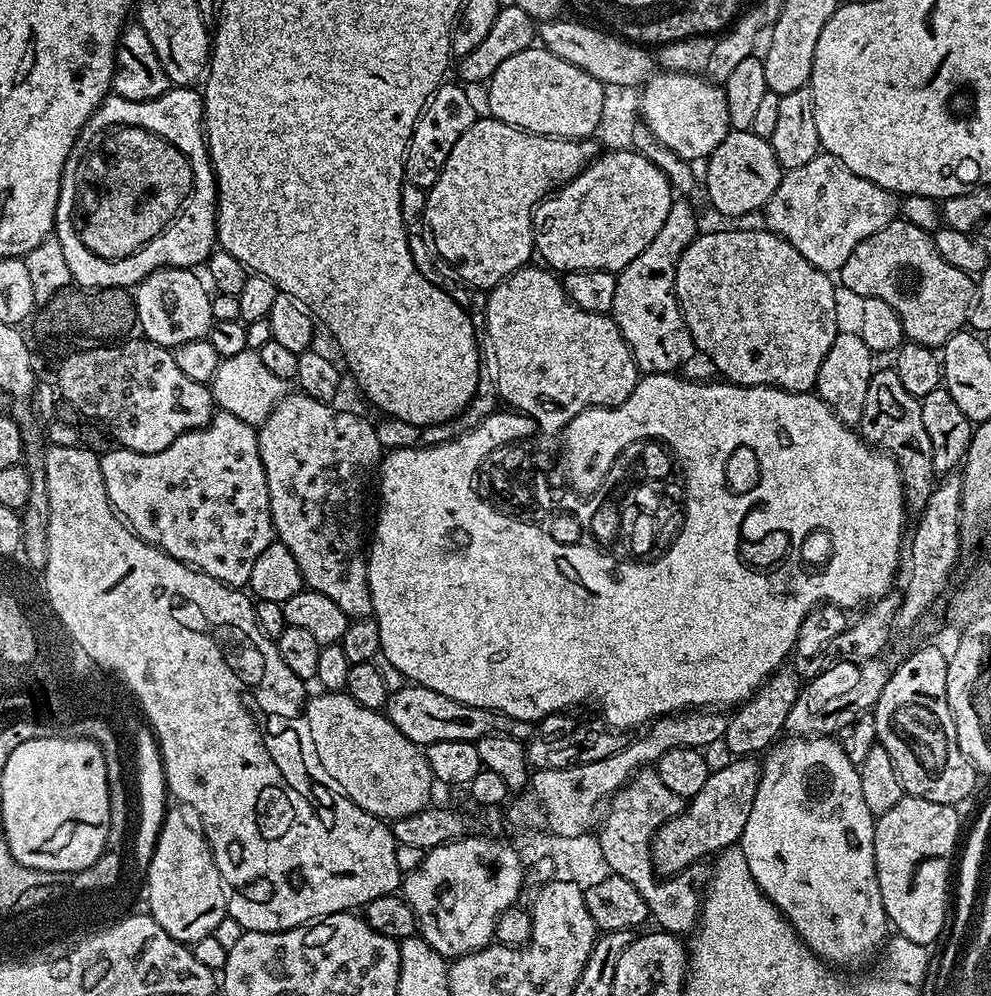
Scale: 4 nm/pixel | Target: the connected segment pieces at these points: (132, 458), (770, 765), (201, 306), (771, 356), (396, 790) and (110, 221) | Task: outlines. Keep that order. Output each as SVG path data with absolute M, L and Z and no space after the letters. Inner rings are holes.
M220 410L213 415L212 420L205 428L182 434L177 440L170 442L170 446L166 446L166 450L158 450L154 454L142 454L129 448L112 446L105 454L100 456L100 465L102 466L102 482L106 482L106 494L116 510L116 515L136 535L141 536L147 544L161 548L166 555L174 557L175 560L180 560L183 564L188 564L200 572L210 574L210 578L218 578L224 584L247 585L254 562L258 559L258 554L270 546L276 535L270 514L270 490L266 486L266 470L262 466L256 433L257 429L253 425L236 418L234 414Z
M814 735L784 738L775 746L768 748L764 758L750 816L738 841L738 847L746 858L746 866L750 866L750 874L754 874L754 882L758 882L758 886L766 894L766 898L770 898L770 902L774 902L774 906L788 919L788 923L792 925L792 928L803 940L804 945L813 954L820 957L825 964L835 966L840 970L848 970L844 968L860 968L872 955L875 957L883 949L890 936L890 925L886 910L882 906L882 890L878 886L878 874L876 873L876 863L874 862L874 830L876 829L876 821L870 814L866 801L862 798L859 767L852 764L850 758L847 757L843 743L832 736Z
M160 268L157 272L151 272L142 283L135 285L136 322L139 331L144 331L141 332L143 339L175 350L179 344L207 337L213 322L212 296L205 281L200 281L196 274L190 268Z
M761 230L761 232L706 232L701 231L696 240L686 246L686 250L678 258L676 268L676 296L680 303L681 314L684 315L685 326L689 328L696 344L697 353L708 355L708 360L721 372L725 381L733 384L750 386L766 386L767 388L781 388L787 392L812 392L816 386L818 370L822 370L822 358L830 350L838 331L836 325L836 288L832 285L833 277L827 272L818 270L802 258L790 242L786 242L781 236L775 236L773 232Z
M321 691L319 695L307 701L306 730L314 742L318 762L324 767L326 774L334 778L336 787L345 796L349 796L363 812L379 816L385 822L418 814L422 809L429 807L431 800L428 799L432 796L434 777L425 749L410 742L410 738L406 738L406 734L402 734L402 730L398 730L398 726L394 726L394 722L390 722L383 711L358 706L358 702L354 702L354 698L350 698L347 691Z
M128 122L126 126L122 124L110 124L104 126L96 132L80 132L84 138L77 138L76 142L94 142L94 144L116 144L116 168L112 168L110 174L106 174L108 180L108 194L98 208L98 212L92 216L84 240L86 244L100 252L100 254L90 254L91 256L107 260L117 260L118 258L130 258L134 254L144 254L144 250L153 244L153 241L160 240L165 236L177 221L174 220L174 210L184 198L184 194L194 194L196 184L194 182L194 169L190 166L190 161L182 150L176 149L174 144L160 140L154 132L150 130L138 130L138 124Z

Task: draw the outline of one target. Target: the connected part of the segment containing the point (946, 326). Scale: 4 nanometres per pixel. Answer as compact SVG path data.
M903 218L891 220L882 230L858 242L854 254L846 258L846 266L840 268L838 280L856 298L873 296L890 302L902 322L905 337L911 343L933 350L967 325L974 299L973 277L958 270L958 266L950 266L950 262L938 254L935 239Z

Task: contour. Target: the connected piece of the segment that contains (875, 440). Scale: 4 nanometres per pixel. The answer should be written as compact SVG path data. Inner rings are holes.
M888 366L873 371L866 390L866 407L862 409L862 418L858 431L869 445L879 446L891 456L898 466L900 477L904 483L904 502L909 509L922 510L932 494L938 480L934 466L934 450L930 442L930 434L926 434L926 426L922 422L921 397L910 394L906 386L902 386L895 367Z

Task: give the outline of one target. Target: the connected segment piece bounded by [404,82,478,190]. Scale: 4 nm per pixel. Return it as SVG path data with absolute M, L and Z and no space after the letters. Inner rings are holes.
M441 84L416 119L404 157L404 178L409 184L425 190L432 188L446 166L446 158L450 158L450 150L454 150L454 142L458 142L458 138L462 138L462 134L466 134L466 130L470 130L470 126L478 119L464 86L456 84Z

